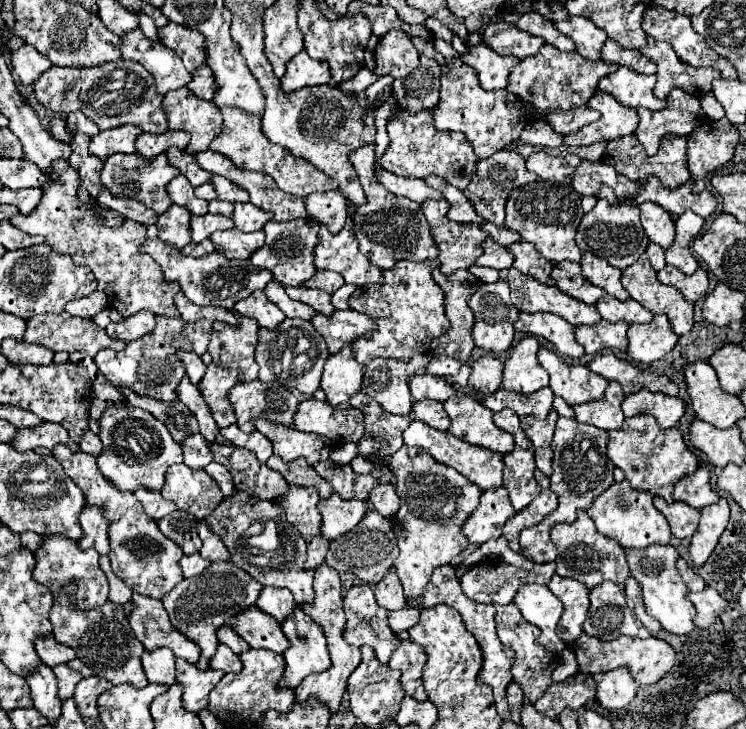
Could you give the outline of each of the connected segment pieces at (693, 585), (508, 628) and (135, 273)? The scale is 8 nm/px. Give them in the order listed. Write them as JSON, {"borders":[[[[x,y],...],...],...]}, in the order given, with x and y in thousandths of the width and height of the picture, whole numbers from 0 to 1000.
{"borders":[[[[910,767],[910,770],[908,770],[908,781],[910,781],[918,802],[924,805],[924,811],[940,811],[940,808],[945,805],[945,797],[921,775],[918,767]]],[[[682,827],[682,830],[664,830],[666,835],[666,844],[664,844],[664,852],[666,852],[666,871],[672,877],[674,885],[685,888],[690,893],[690,909],[688,909],[688,934],[696,937],[696,942],[701,945],[704,956],[709,959],[709,964],[717,964],[728,948],[733,948],[733,942],[741,937],[739,934],[739,923],[741,918],[747,915],[747,901],[733,896],[733,890],[728,890],[725,885],[720,885],[720,874],[723,874],[723,860],[706,855],[701,849],[701,844],[696,841],[696,835],[690,833],[690,827]]],[[[87,218],[74,221],[71,240],[66,246],[68,248],[58,257],[58,273],[47,292],[25,292],[15,298],[15,306],[39,322],[58,322],[76,347],[95,347],[103,364],[119,364],[130,380],[130,396],[143,405],[146,421],[160,427],[165,435],[181,432],[192,424],[205,427],[208,432],[243,438],[229,410],[243,398],[240,388],[227,388],[213,364],[208,364],[208,355],[186,344],[197,328],[194,309],[170,300],[162,311],[141,311],[135,298],[103,273],[106,240]]]]}

